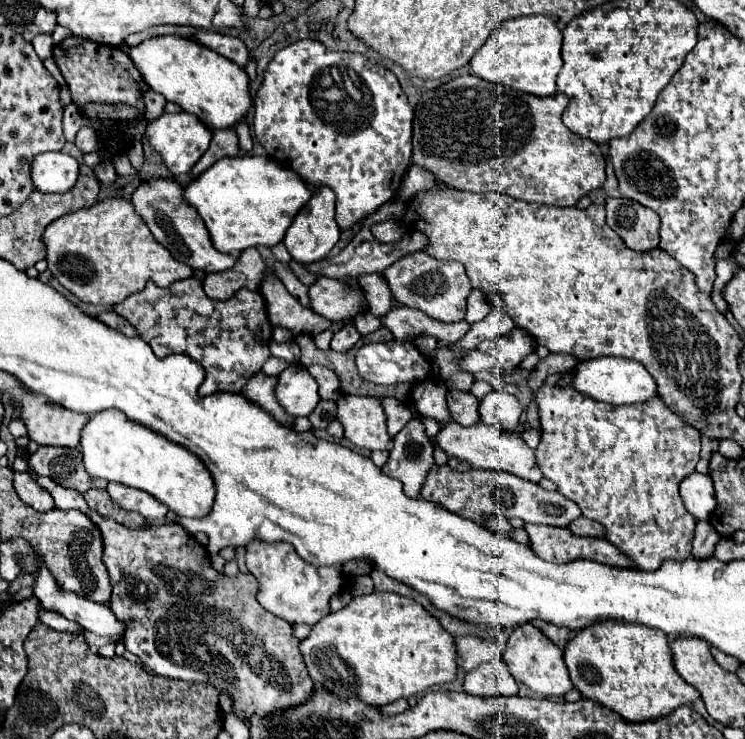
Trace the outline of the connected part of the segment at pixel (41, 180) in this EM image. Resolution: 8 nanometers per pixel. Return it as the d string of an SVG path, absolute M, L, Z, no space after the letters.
M39 153L33 157L29 177L37 191L63 193L77 181L79 165L67 153Z

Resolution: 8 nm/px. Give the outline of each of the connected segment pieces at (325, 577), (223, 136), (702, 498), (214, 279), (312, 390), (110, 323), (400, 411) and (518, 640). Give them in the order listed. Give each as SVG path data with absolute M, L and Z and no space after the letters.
M253 539L253 545L245 545L245 561L249 573L259 581L259 605L291 625L319 623L329 613L329 599L337 595L345 583L343 567L313 567L299 559L289 543L265 543L261 539Z
M233 129L213 131L213 139L207 149L207 155L203 155L203 159L199 159L199 163L189 171L189 179L197 179L215 161L219 161L223 157L237 157L237 155L239 155L239 143L237 143L235 131Z
M691 473L679 487L685 509L699 521L707 521L717 507L715 489L709 475Z
M255 247L241 251L237 263L219 273L207 273L203 279L203 289L207 297L211 299L225 299L235 295L241 287L259 289L259 283L263 281L263 271L267 269L267 263L261 259L259 251Z
M285 369L279 375L279 385L275 389L275 395L279 397L279 403L287 409L287 413L299 417L309 415L317 403L319 403L319 385L309 375L307 369Z
M101 311L101 313L97 315L97 319L99 319L101 323L105 323L107 327L115 329L115 331L121 331L125 337L135 337L135 329L133 329L125 319L121 319L119 315L115 315L115 311Z
M385 397L381 401L383 401L385 415L387 415L387 433L393 439L407 425L407 421L411 421L417 415L417 411L409 403L403 403L391 397Z
M521 625L509 635L507 649L505 649L505 661L509 665L511 675L519 683L527 685L531 691L535 691L543 697L561 697L573 689L573 683L569 679L569 671L563 661L563 649L557 647L551 639L547 639L533 625Z

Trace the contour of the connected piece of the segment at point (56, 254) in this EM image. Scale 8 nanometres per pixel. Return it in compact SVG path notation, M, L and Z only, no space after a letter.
M107 197L103 201L93 203L89 209L81 209L75 213L67 213L59 219L55 219L43 233L43 243L47 249L47 263L49 263L49 271L59 279L59 283L71 291L77 299L85 301L85 303L101 303L101 305L115 305L119 301L123 301L127 295L139 291L145 287L145 281L155 281L157 285L169 287L175 281L187 279L193 275L191 267L175 261L171 257L171 253L155 241L155 237L151 235L151 231L147 229L147 225L143 223L143 219L139 219L139 215L135 215L135 209L131 207L131 203L127 199L115 199L115 197Z

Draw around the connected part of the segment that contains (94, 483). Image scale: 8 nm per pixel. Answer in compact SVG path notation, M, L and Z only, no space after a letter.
M39 447L29 457L29 471L35 475L47 475L61 487L69 487L79 493L95 487L105 487L105 481L87 475L79 449Z

